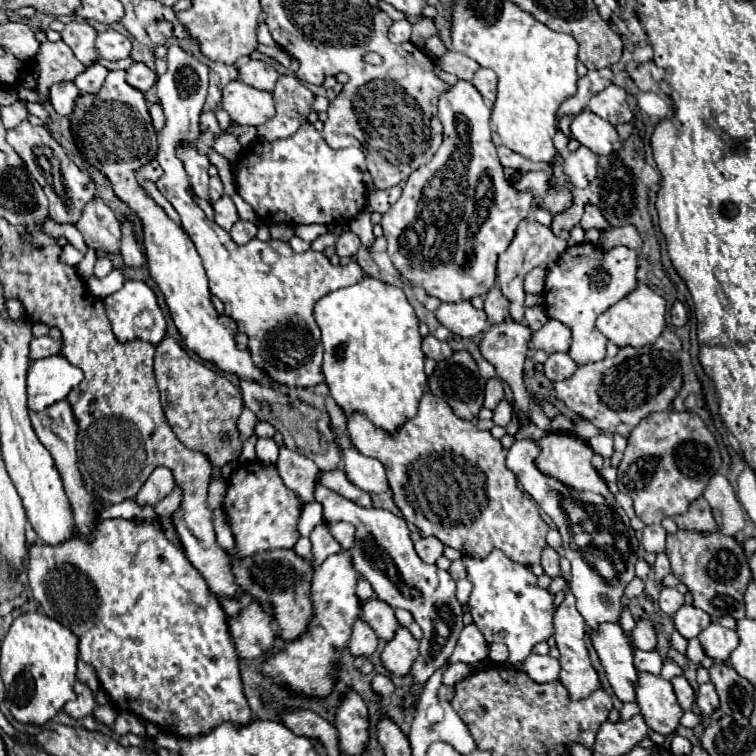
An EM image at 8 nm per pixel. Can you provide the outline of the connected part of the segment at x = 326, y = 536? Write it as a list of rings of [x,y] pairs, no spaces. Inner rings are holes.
[[[319,523],[313,533],[309,535],[311,541],[311,553],[313,553],[313,565],[319,567],[329,555],[335,555],[341,551],[341,545],[331,537],[331,533],[327,533],[325,523]]]

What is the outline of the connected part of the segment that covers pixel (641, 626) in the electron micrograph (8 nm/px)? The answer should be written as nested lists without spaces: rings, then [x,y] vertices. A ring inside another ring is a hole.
[[[637,621],[637,627],[631,637],[639,649],[657,647],[657,637],[655,637],[655,629],[651,629],[651,621]]]

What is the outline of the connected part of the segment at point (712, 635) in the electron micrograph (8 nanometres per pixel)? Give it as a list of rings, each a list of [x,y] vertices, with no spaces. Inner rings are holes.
[[[711,623],[707,629],[703,629],[699,633],[699,641],[705,655],[715,661],[727,661],[731,651],[739,645],[737,633],[721,627],[719,623]]]

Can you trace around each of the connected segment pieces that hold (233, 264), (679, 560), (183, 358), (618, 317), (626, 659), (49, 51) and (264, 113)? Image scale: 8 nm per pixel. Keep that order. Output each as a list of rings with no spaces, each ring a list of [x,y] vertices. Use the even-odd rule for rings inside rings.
[[[173,45],[169,49],[167,73],[161,75],[155,85],[159,103],[167,117],[165,127],[159,133],[156,155],[165,175],[155,185],[179,213],[183,231],[195,243],[209,277],[209,291],[213,297],[223,301],[223,315],[237,323],[237,333],[247,335],[247,351],[251,353],[255,367],[261,369],[275,385],[287,389],[315,387],[323,383],[323,343],[313,317],[313,305],[335,289],[355,285],[365,273],[355,261],[351,261],[347,267],[331,265],[323,253],[313,249],[295,253],[289,243],[277,239],[259,241],[255,237],[245,245],[237,245],[231,241],[227,231],[207,221],[203,209],[193,199],[183,161],[176,156],[180,141],[193,145],[199,137],[199,115],[209,85],[207,71],[207,65],[201,65],[181,47]]]
[[[677,531],[675,535],[667,535],[665,553],[671,561],[671,573],[693,593],[695,607],[707,611],[713,621],[721,619],[723,615],[731,615],[735,619],[745,617],[743,595],[749,585],[751,571],[743,547],[733,537],[719,531],[709,535]]]
[[[165,337],[157,345],[155,377],[165,417],[185,447],[203,453],[213,467],[223,467],[239,457],[243,445],[237,431],[237,419],[243,411],[243,401],[239,397],[239,389],[229,379],[191,359],[171,337]]]
[[[639,283],[633,293],[617,301],[613,307],[609,307],[605,313],[597,317],[597,329],[613,341],[617,347],[647,347],[653,345],[655,339],[661,335],[665,327],[665,299],[651,291],[647,285]]]
[[[603,625],[599,637],[591,637],[593,647],[599,653],[607,679],[621,701],[635,699],[637,671],[633,667],[633,651],[621,625]]]
[[[63,41],[41,43],[35,55],[35,63],[39,65],[37,81],[43,93],[47,93],[55,81],[73,81],[85,69],[81,61],[75,61],[75,55]]]
[[[231,81],[223,89],[221,107],[239,125],[257,127],[275,115],[273,95],[267,91],[259,91],[255,87],[243,85],[243,81]]]

